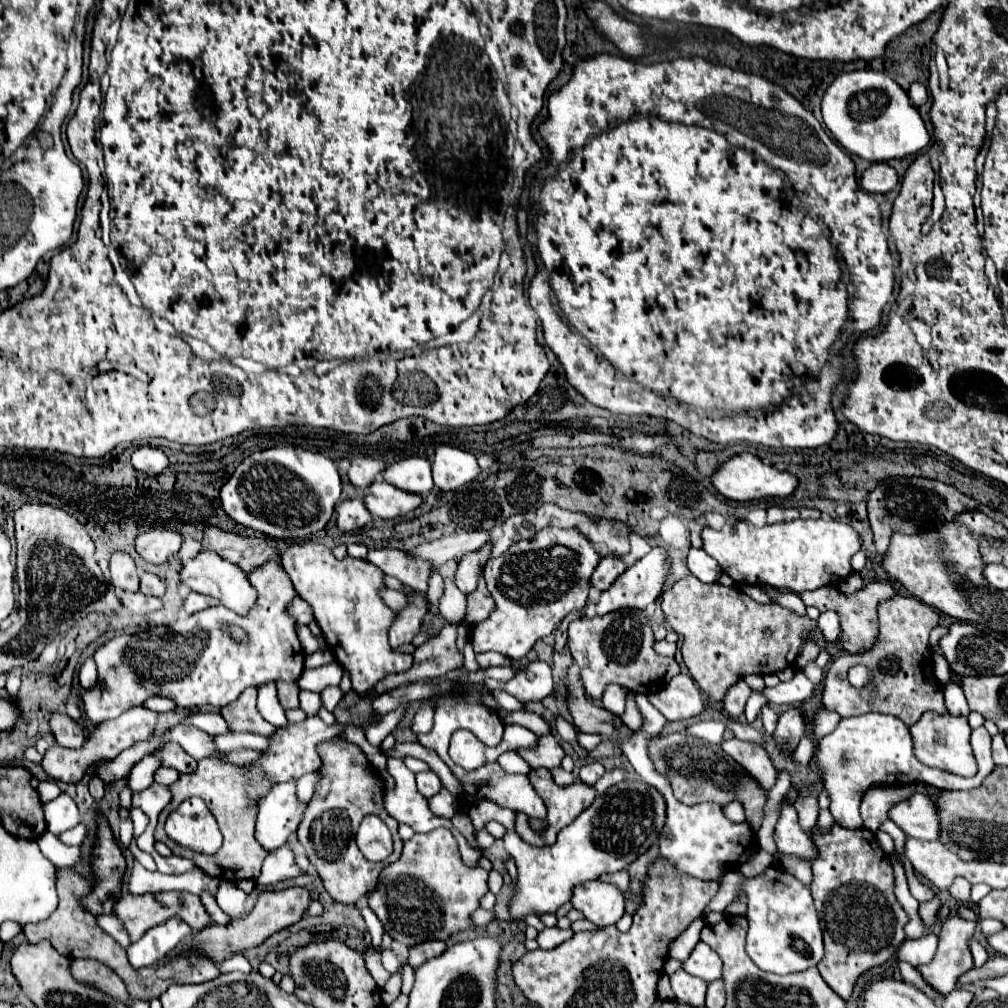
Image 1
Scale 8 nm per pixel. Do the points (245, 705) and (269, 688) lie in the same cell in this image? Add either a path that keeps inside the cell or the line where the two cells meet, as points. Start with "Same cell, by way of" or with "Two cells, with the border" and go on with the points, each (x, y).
Two cells, with the border (258, 688), (258, 697), (256, 700), (258, 712), (263, 716), (263, 719), (266, 719), (271, 725), (274, 725), (276, 728)

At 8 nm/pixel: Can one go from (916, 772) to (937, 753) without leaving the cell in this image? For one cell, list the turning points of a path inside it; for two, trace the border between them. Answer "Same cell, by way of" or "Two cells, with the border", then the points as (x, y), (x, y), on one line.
Two cells, with the border (909, 728), (915, 757), (921, 763), (928, 767), (936, 767), (936, 769), (942, 769), (949, 773), (969, 777)

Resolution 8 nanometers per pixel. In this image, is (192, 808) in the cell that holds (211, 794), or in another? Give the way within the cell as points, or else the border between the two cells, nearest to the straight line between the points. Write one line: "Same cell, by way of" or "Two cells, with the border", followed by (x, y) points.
Two cells, with the border (222, 836), (217, 820), (214, 820), (209, 808), (206, 808), (205, 802), (200, 797), (191, 797), (183, 801), (167, 817), (164, 824)

